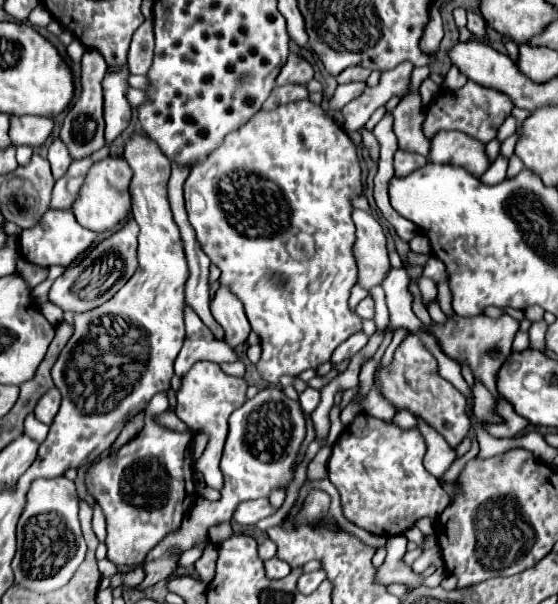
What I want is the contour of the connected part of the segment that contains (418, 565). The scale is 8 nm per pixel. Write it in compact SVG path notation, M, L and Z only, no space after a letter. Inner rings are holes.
M437 546L433 548L425 548L423 554L413 562L411 570L415 574L421 574L423 570L427 570L429 566L435 566L435 568L443 568L443 560L441 560L441 550Z

